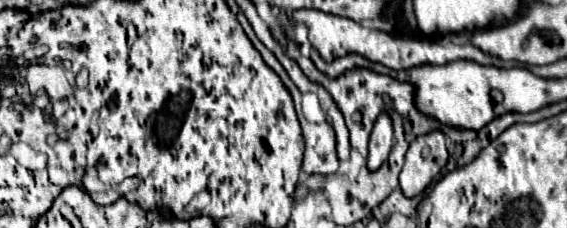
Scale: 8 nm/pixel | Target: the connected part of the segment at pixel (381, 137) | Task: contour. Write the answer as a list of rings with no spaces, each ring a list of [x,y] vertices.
[[[380,115],[374,123],[374,129],[370,133],[370,143],[368,143],[368,159],[366,159],[366,167],[368,171],[376,171],[384,159],[390,153],[392,147],[392,121],[388,119],[388,115]]]

